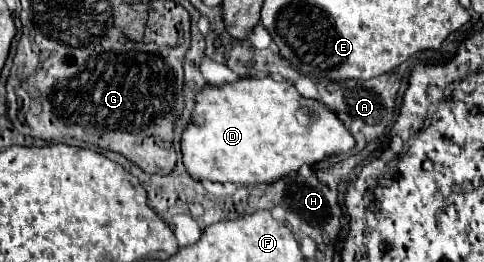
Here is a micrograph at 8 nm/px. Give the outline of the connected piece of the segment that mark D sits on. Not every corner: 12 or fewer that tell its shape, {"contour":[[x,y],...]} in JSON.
{"contour":[[293,83],[195,95],[193,179],[273,183],[353,135]]}

